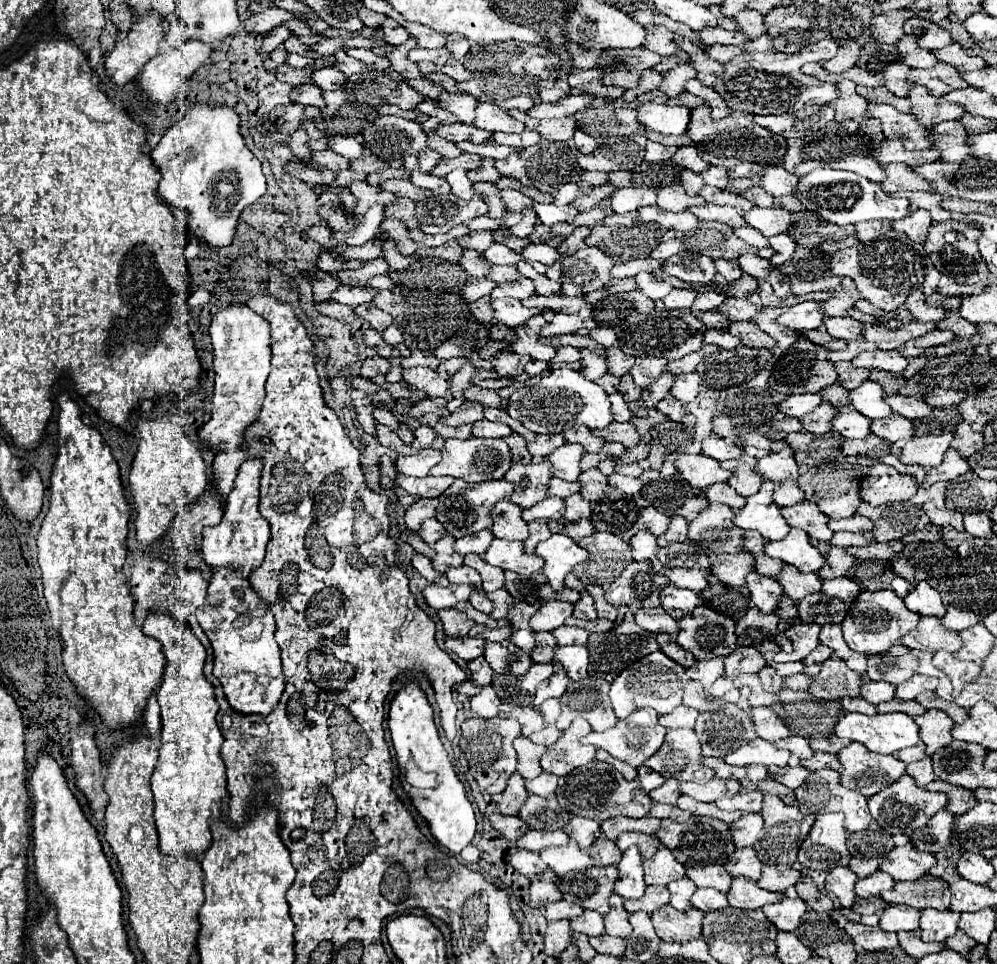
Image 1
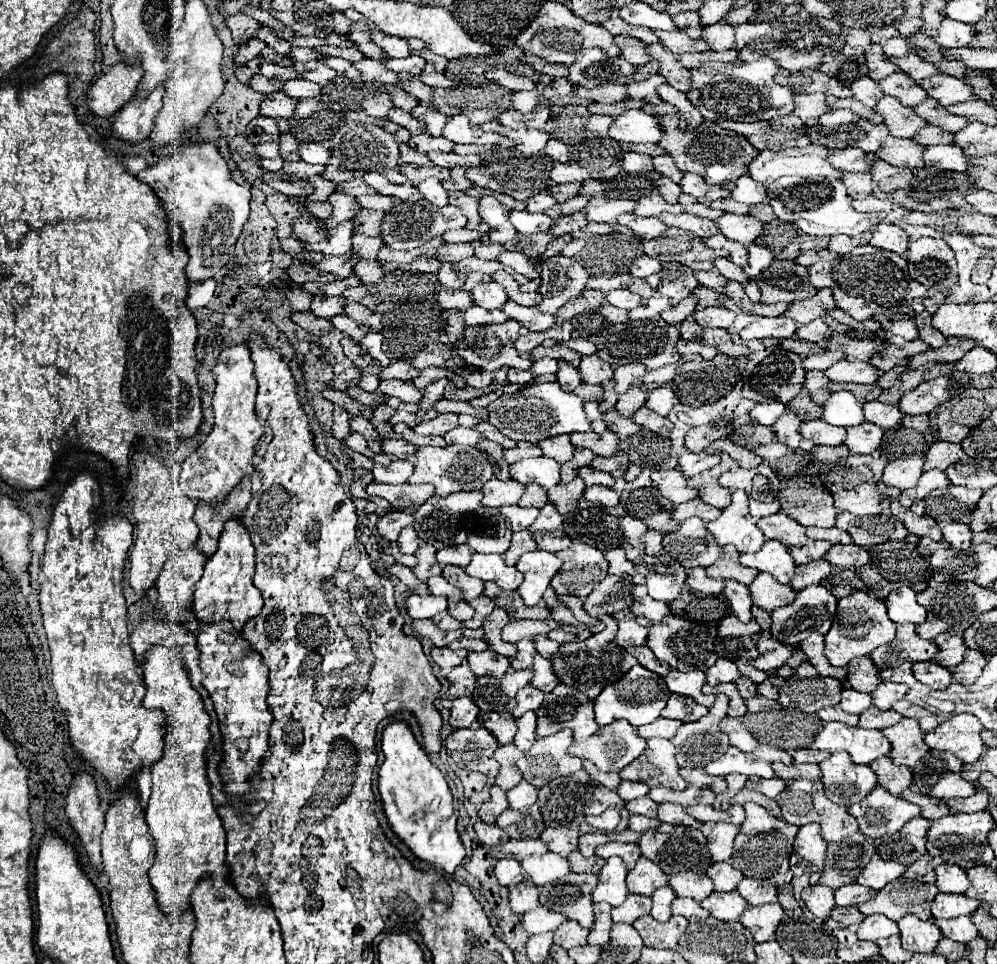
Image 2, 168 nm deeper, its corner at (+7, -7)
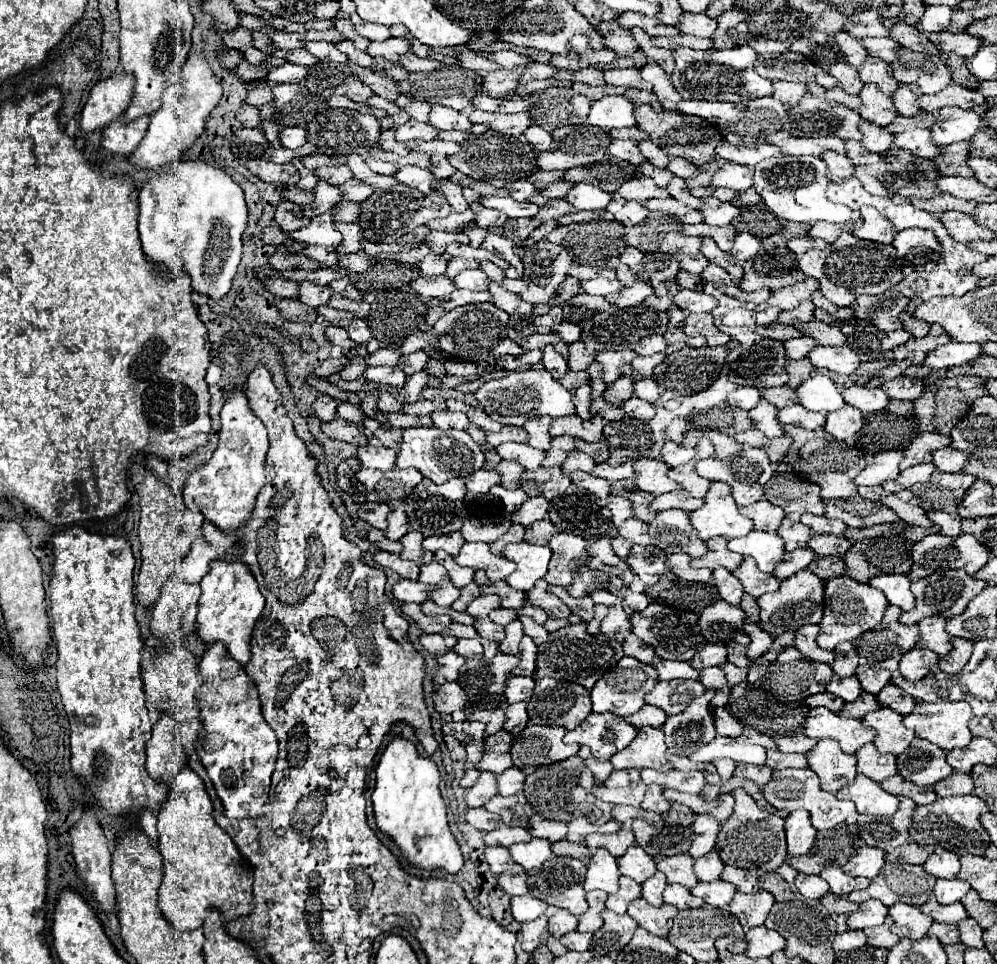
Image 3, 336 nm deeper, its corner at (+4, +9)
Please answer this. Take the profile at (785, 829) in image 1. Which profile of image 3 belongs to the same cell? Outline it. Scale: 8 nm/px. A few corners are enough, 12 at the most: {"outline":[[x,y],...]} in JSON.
{"outline":[[738,788],[718,834],[724,864],[776,870],[788,856],[784,818]]}

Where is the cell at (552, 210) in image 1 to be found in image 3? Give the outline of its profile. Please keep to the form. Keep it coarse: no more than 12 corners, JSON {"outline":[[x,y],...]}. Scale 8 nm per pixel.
{"outline":[[482,198],[486,208],[508,218],[534,218],[538,204],[506,198]]}

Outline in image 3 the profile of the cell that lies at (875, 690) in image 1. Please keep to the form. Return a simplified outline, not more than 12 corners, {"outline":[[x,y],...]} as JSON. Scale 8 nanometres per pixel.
{"outline":[[856,676],[834,678],[826,686],[832,694],[854,702],[862,692]]}

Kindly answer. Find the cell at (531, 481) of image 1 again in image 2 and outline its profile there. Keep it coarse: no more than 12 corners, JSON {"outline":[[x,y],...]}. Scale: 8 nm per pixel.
{"outline":[[497,478],[487,482],[483,506],[517,504],[525,486]]}

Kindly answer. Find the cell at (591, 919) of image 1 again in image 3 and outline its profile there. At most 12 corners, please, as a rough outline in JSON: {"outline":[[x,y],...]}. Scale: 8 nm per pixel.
{"outline":[[568,910],[550,916],[548,932],[560,936],[576,930],[578,918]]}

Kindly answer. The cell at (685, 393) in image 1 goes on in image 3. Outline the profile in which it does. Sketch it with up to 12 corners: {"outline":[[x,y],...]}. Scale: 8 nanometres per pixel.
{"outline":[[654,378],[634,384],[634,394],[646,402],[658,402],[662,390]]}

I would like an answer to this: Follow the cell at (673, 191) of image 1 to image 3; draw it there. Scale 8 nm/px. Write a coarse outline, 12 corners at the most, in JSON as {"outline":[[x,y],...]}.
{"outline":[[632,178],[618,188],[626,200],[666,198],[652,178]]}

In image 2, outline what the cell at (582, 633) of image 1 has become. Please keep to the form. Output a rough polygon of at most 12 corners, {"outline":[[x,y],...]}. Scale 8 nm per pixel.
{"outline":[[535,636],[533,644],[539,654],[551,658],[559,644],[547,636]]}

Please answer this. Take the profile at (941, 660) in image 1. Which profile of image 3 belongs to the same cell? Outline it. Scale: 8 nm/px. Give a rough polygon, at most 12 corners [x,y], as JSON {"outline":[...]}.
{"outline":[[914,648],[902,656],[900,672],[922,680],[940,662],[938,654]]}

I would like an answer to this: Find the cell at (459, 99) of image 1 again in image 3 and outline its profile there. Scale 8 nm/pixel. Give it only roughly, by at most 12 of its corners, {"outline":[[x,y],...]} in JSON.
{"outline":[[400,96],[396,104],[414,120],[426,122],[432,108],[428,102],[416,102]]}

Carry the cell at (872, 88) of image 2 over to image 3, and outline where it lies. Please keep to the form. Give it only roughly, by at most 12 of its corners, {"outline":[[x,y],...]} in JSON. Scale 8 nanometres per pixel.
{"outline":[[834,64],[828,70],[848,94],[858,94],[864,82],[858,68]]}

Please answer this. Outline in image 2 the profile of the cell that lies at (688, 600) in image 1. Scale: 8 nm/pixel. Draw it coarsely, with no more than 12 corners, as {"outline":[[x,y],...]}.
{"outline":[[651,596],[635,600],[629,610],[643,626],[659,624],[669,606]]}

